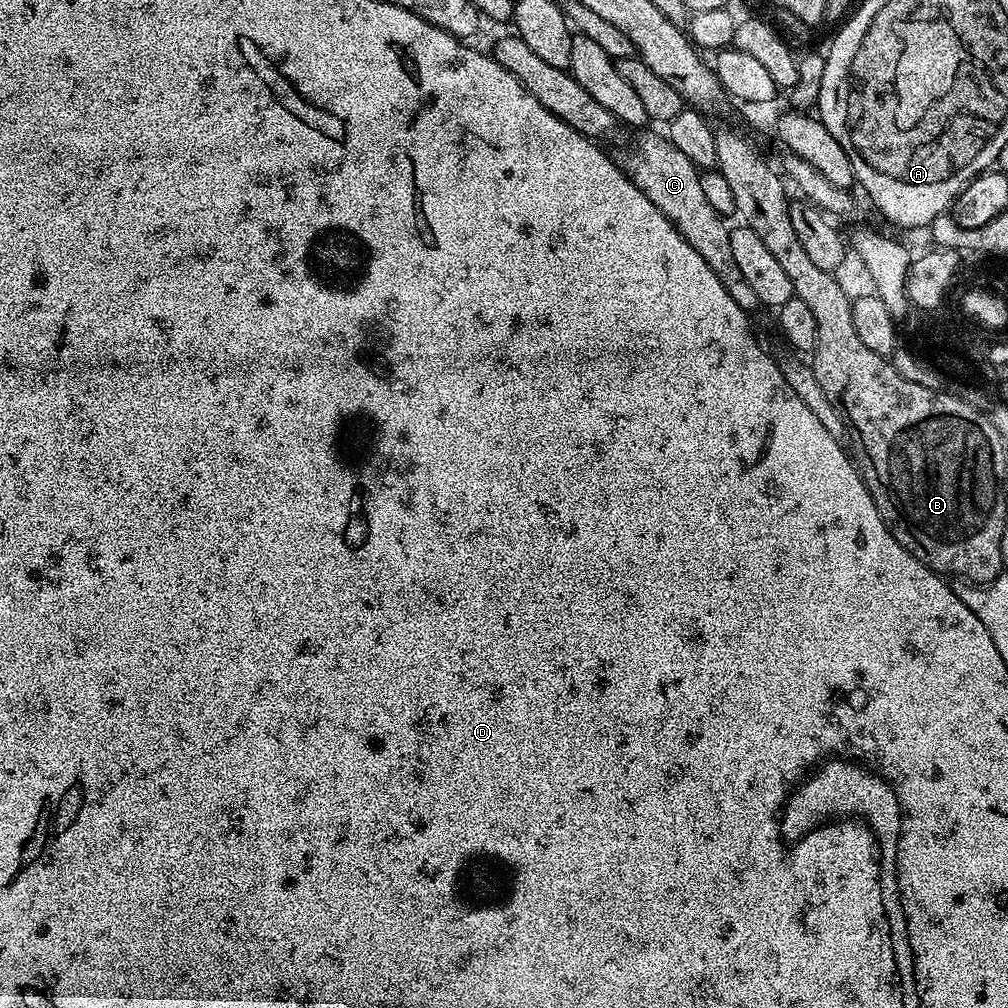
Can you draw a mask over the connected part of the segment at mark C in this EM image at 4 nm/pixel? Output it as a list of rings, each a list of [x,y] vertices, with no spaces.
[[[641,131],[637,135],[641,136],[633,142],[628,157],[622,160],[628,179],[634,182],[634,186],[638,186],[638,190],[642,190],[642,194],[646,194],[646,198],[650,198],[650,202],[654,202],[654,206],[658,206],[658,210],[662,210],[662,214],[666,214],[666,218],[682,234],[682,238],[686,238],[686,242],[690,242],[690,246],[694,246],[694,250],[702,254],[706,266],[710,266],[710,270],[718,274],[730,298],[734,298],[734,302],[738,302],[744,312],[755,313],[755,308],[761,307],[760,299],[758,294],[754,294],[750,282],[742,278],[742,270],[738,270],[728,237],[730,228],[729,225],[724,225],[727,224],[725,217],[719,216],[714,206],[710,206],[709,200],[704,197],[700,181],[701,169],[690,162],[690,158],[686,158],[686,154],[678,150],[678,146],[671,144],[667,135],[655,136],[648,131]]]

